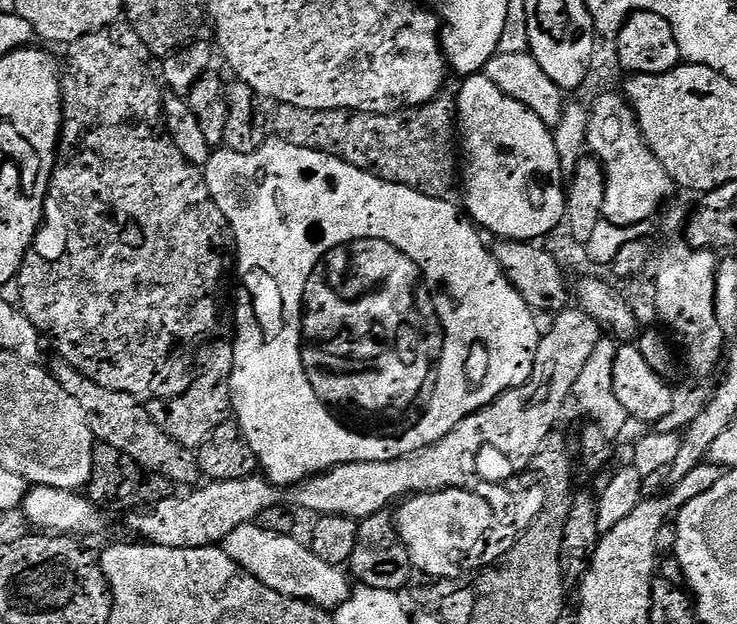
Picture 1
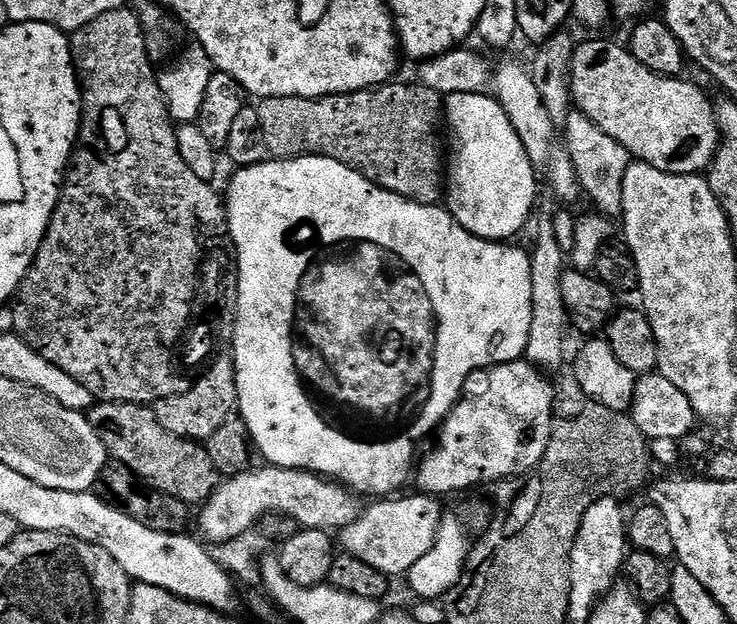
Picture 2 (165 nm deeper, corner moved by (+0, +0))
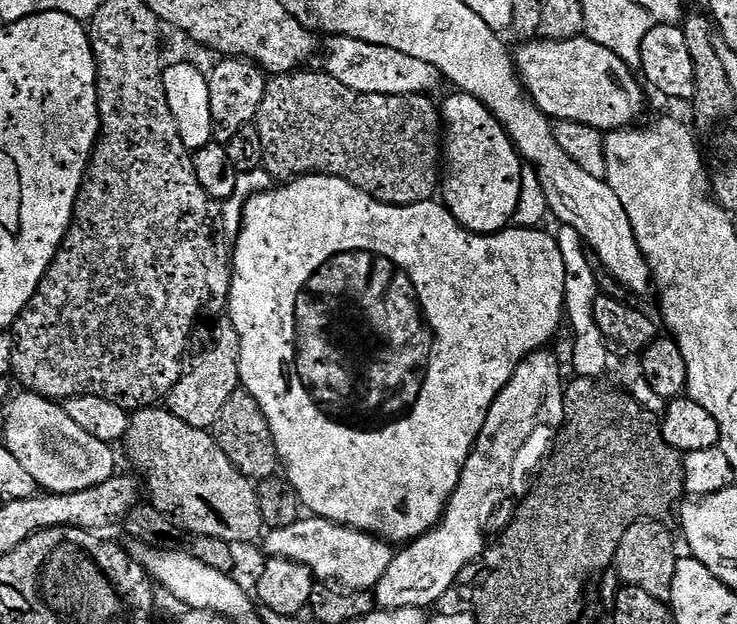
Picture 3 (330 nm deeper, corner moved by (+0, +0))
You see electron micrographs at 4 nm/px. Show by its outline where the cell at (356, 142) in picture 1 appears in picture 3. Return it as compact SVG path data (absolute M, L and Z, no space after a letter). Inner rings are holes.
M293 70L273 75L266 86L266 98L262 98L262 106L255 118L255 126L258 135L262 137L262 154L264 155L264 169L276 182L287 182L296 179L297 176L337 176L346 182L350 182L358 190L373 196L383 204L417 204L433 199L437 195L442 184L442 112L432 101L433 97L428 94L415 96L414 94L362 94L350 90L350 86L342 86L338 78L329 76L323 70L317 72L304 72L305 70Z

